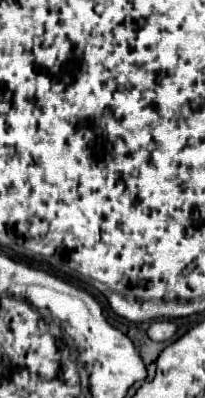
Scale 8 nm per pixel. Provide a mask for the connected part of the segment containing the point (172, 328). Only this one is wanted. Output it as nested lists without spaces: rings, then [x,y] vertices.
[[[160,319],[160,321],[154,321],[150,327],[148,327],[148,337],[152,341],[168,341],[172,335],[176,333],[176,325],[168,319]]]

